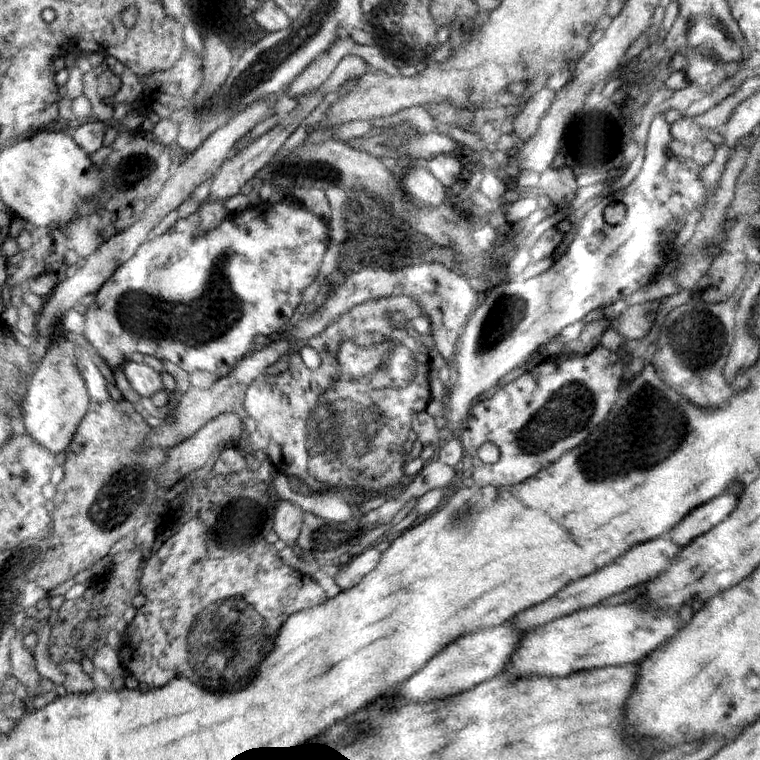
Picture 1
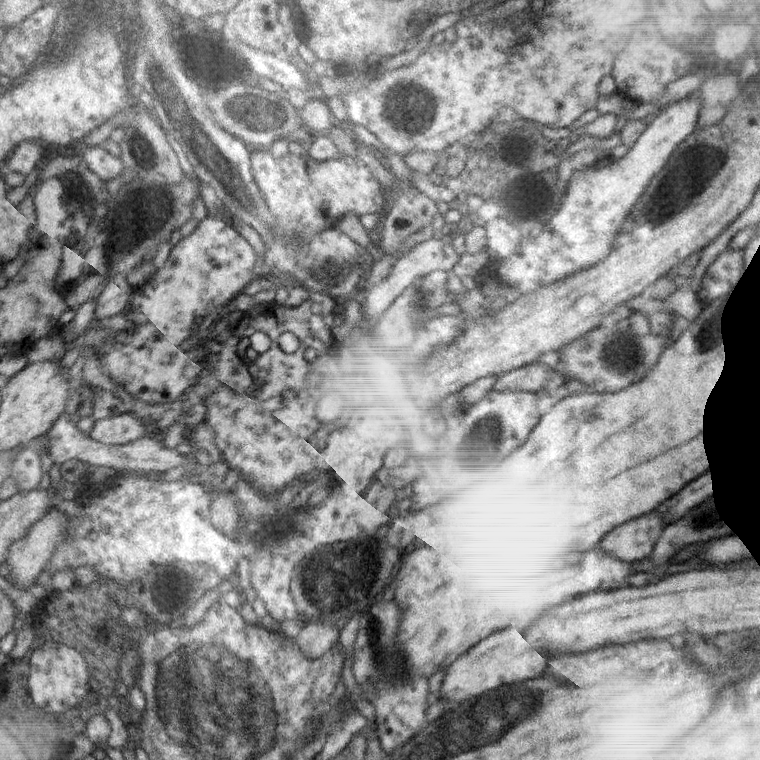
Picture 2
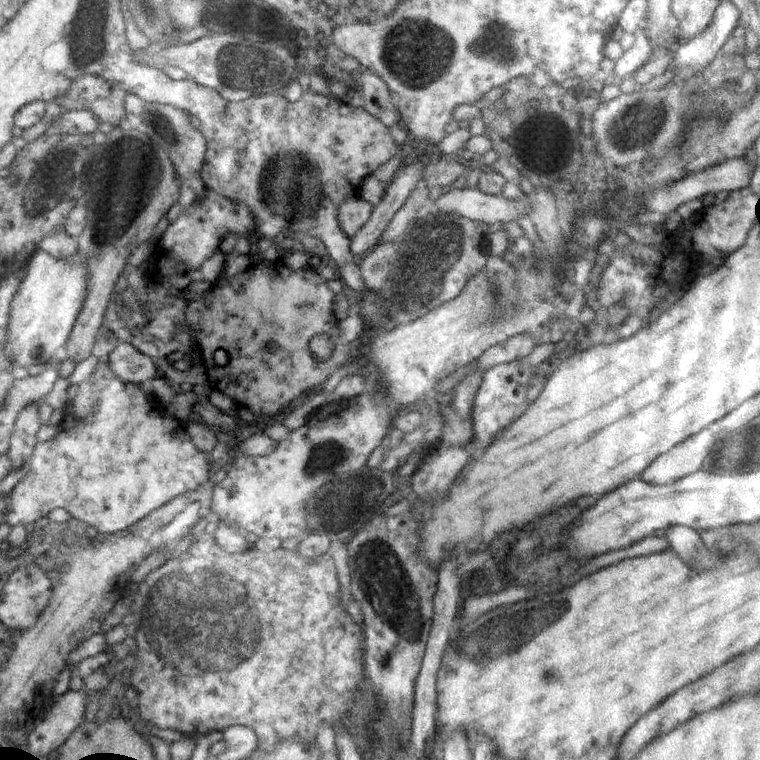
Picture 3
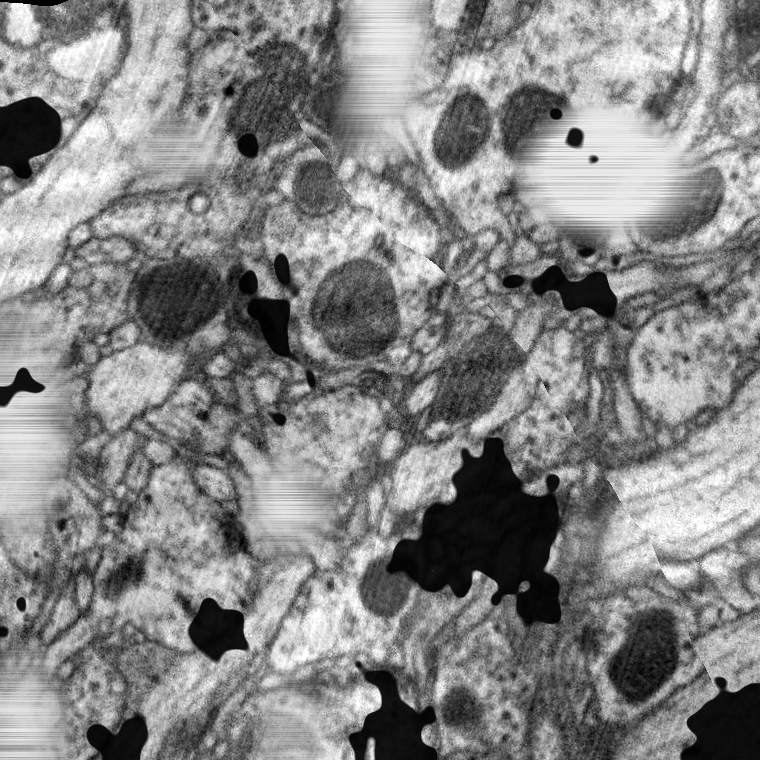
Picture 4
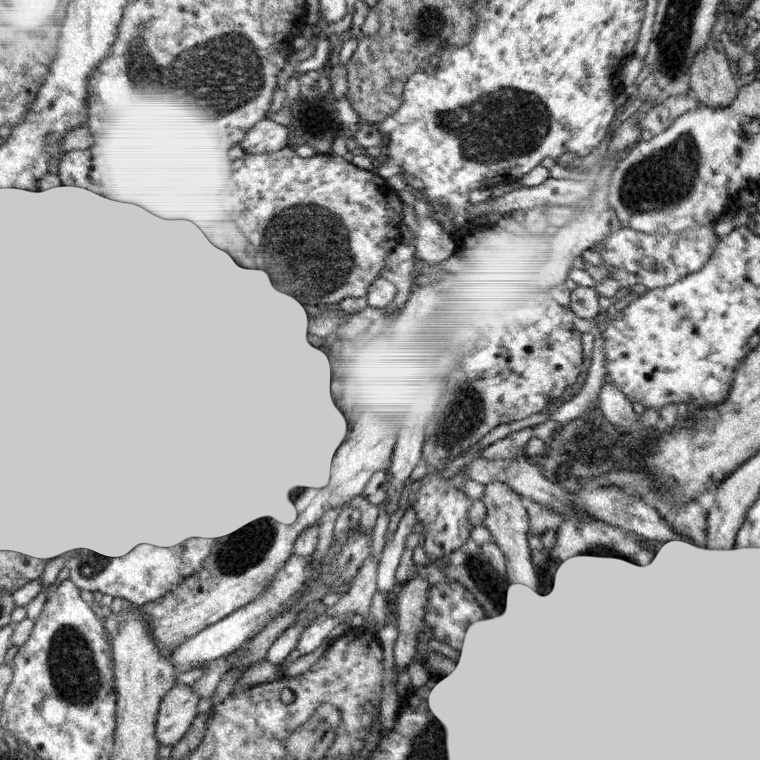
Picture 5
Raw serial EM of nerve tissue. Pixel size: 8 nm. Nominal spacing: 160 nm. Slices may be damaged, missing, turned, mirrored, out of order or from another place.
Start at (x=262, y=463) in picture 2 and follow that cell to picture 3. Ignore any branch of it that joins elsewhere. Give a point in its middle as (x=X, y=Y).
(x=268, y=303)

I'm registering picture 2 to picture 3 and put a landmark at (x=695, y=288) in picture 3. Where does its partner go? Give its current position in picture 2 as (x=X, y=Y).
(x=685, y=345)

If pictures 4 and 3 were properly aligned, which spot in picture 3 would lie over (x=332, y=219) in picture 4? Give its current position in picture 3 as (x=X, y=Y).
(x=256, y=100)

